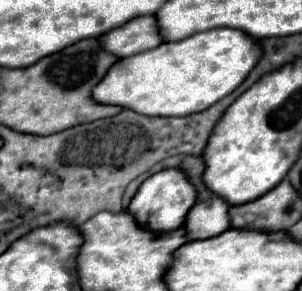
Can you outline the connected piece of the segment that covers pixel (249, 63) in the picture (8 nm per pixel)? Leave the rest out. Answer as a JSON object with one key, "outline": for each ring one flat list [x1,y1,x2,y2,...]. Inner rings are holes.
{"outline":[[224,27,211,33,195,33,187,41,161,43,151,51,119,59,95,85,91,97,99,105,119,105,151,117,183,117,199,113,233,93,259,57,261,47,235,33,235,29]]}

